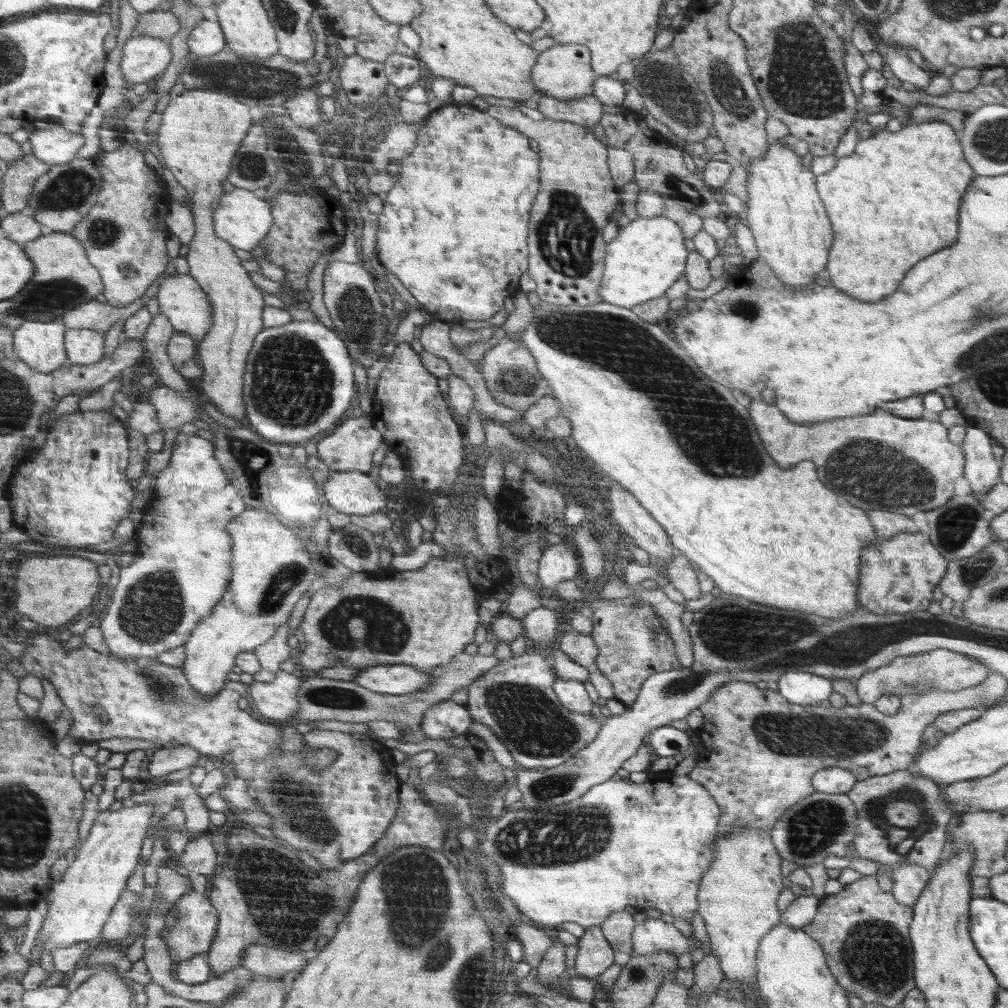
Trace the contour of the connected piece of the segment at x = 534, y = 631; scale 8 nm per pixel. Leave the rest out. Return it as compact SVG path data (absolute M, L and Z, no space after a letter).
M543 606L535 608L522 618L522 624L525 625L529 644L547 643L547 646L553 646L558 630L558 616L554 610Z

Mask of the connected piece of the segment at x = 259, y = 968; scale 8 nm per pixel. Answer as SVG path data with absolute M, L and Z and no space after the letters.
M251 945L246 954L241 957L241 964L255 976L281 978L288 972L298 973L312 958L316 952L296 951L284 952L282 950L264 949L260 945Z

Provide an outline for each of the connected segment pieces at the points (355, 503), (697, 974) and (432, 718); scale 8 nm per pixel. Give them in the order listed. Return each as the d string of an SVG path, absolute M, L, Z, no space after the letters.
M334 471L322 485L322 490L332 511L347 515L382 512L388 504L382 490L370 478L370 473Z
M712 951L695 964L693 973L694 980L690 992L694 994L695 1000L712 993L718 984L724 980L724 971L720 968L720 961Z
M446 699L426 710L420 726L428 738L453 739L469 732L471 722L466 706Z

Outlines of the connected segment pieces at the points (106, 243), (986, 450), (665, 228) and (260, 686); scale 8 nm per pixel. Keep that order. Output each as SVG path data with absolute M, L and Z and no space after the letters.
M123 141L122 146L113 152L99 152L94 161L104 173L104 188L102 188L98 204L90 210L90 214L72 231L88 249L90 261L97 266L105 280L105 296L108 304L117 308L128 307L142 299L150 291L150 286L168 270L169 228L168 218L174 201L166 190L166 182L156 170L146 163L146 151L141 152L129 142Z
M970 424L963 440L965 452L965 478L970 484L969 494L985 495L998 484L1002 463L992 455L992 445L987 430Z
M663 214L652 218L638 217L620 227L606 251L604 280L598 289L603 302L632 310L632 306L665 296L685 274L689 251L684 239L682 227Z
M278 671L272 682L256 682L248 685L252 700L268 721L274 723L290 723L294 714L300 710L298 690L302 686L303 678L298 673Z

